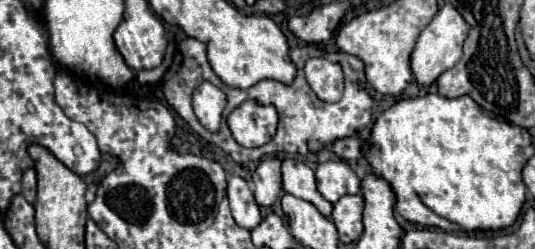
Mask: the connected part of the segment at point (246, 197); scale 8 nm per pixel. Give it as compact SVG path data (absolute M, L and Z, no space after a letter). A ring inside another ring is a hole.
M229 177L227 181L227 197L231 203L231 211L233 211L233 219L245 227L245 229L253 229L259 225L261 221L261 211L259 205L255 203L253 191L249 189L247 181L243 177Z

